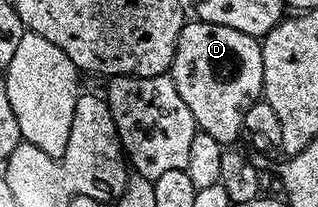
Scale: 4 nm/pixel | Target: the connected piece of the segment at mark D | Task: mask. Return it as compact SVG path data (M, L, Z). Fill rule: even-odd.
M197 19L187 20L179 33L168 74L194 114L197 128L222 145L238 141L250 105L259 102L263 94L260 44L241 30Z

